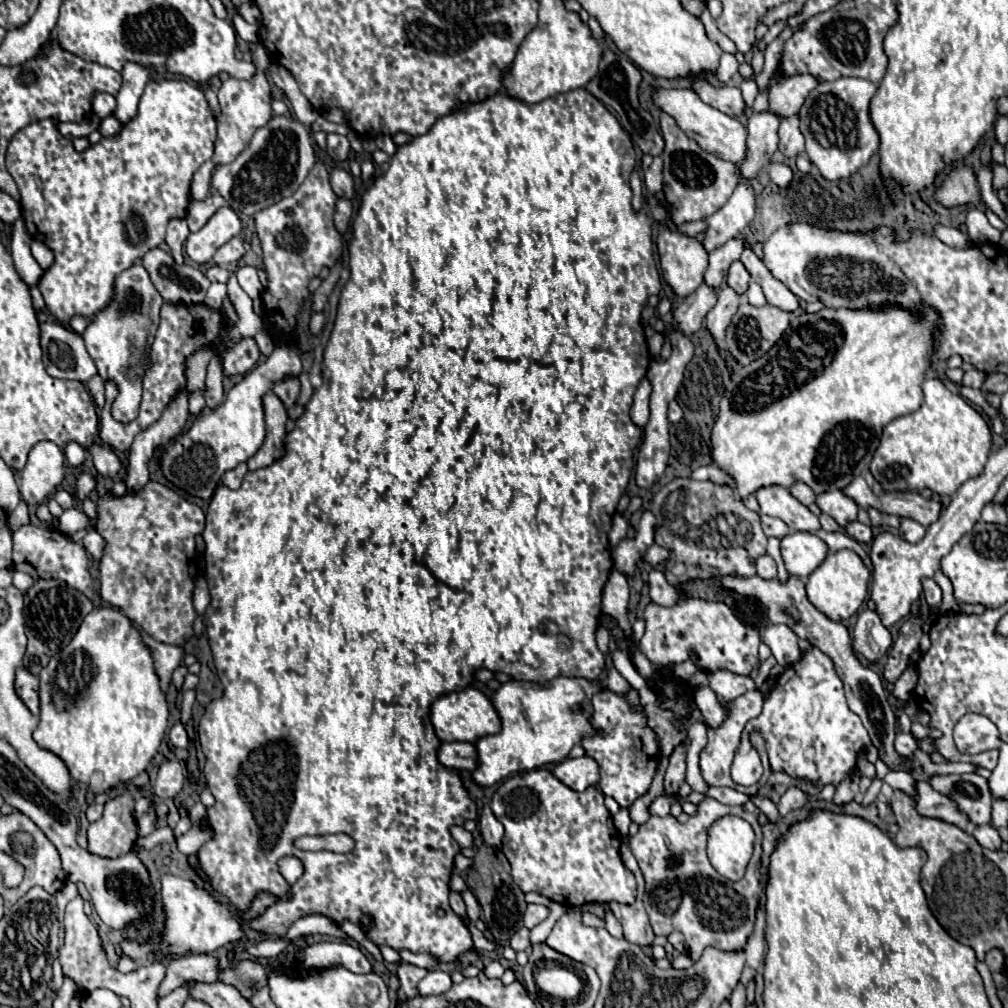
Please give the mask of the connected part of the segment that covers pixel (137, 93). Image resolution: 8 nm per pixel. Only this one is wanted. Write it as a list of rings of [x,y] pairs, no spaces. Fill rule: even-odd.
[[[128,63],[122,69],[122,87],[116,95],[118,107],[114,111],[114,117],[120,123],[128,123],[138,113],[138,101],[144,93],[144,87],[150,79],[150,69],[144,65]]]

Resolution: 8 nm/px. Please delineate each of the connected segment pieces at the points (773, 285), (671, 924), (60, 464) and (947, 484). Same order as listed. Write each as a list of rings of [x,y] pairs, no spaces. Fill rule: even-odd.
[[[744,247],[740,261],[744,263],[744,267],[752,275],[752,279],[764,289],[768,305],[774,305],[774,307],[788,311],[788,313],[796,311],[800,307],[800,299],[766,269],[766,265],[754,255],[754,251],[750,247]]]
[[[706,797],[698,805],[698,813],[686,823],[678,823],[672,815],[652,815],[640,825],[638,833],[630,837],[630,849],[638,859],[646,881],[644,907],[656,935],[670,935],[672,931],[684,933],[694,961],[698,961],[702,951],[710,945],[722,951],[738,951],[746,945],[754,929],[758,897],[762,895],[762,885],[758,881],[762,865],[762,827],[758,825],[754,813],[746,813],[742,807],[722,805],[716,799]],[[724,813],[738,813],[738,817],[746,819],[756,831],[754,855],[740,881],[728,881],[718,875],[706,857],[708,829],[714,821],[724,817]]]
[[[38,441],[22,469],[20,493],[28,505],[42,503],[64,479],[64,451],[52,441]]]
[[[936,377],[926,379],[922,383],[922,389],[924,389],[922,407],[910,415],[896,417],[886,425],[880,447],[876,449],[874,459],[870,463],[870,471],[874,479],[882,483],[884,491],[922,491],[928,487],[942,497],[950,497],[962,483],[982,473],[992,449],[992,431],[986,417],[960,395],[950,393],[940,379]]]

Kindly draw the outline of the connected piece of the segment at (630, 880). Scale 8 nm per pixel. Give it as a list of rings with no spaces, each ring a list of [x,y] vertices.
[[[540,767],[508,777],[492,795],[490,809],[504,825],[502,851],[512,865],[512,879],[524,891],[536,891],[566,907],[588,903],[632,903],[636,899],[636,879],[620,859],[620,833],[612,823],[610,811],[604,807],[604,793],[588,787],[578,793],[568,789],[552,771]]]

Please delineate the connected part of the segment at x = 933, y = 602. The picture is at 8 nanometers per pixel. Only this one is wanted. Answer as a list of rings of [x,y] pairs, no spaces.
[[[926,578],[922,580],[922,587],[927,604],[930,607],[939,608],[942,602],[942,591],[937,583],[931,578]]]

